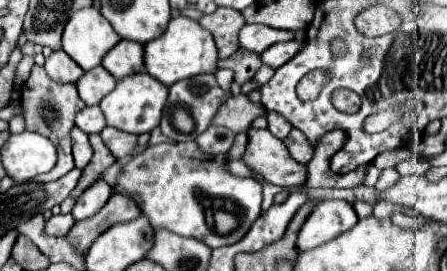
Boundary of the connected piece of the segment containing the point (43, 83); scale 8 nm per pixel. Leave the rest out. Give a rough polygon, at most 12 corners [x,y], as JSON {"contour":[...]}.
{"contour":[[34,64],[22,86],[26,130],[60,152],[38,176],[58,180],[74,168],[70,130],[84,102],[76,84],[58,84]]}

